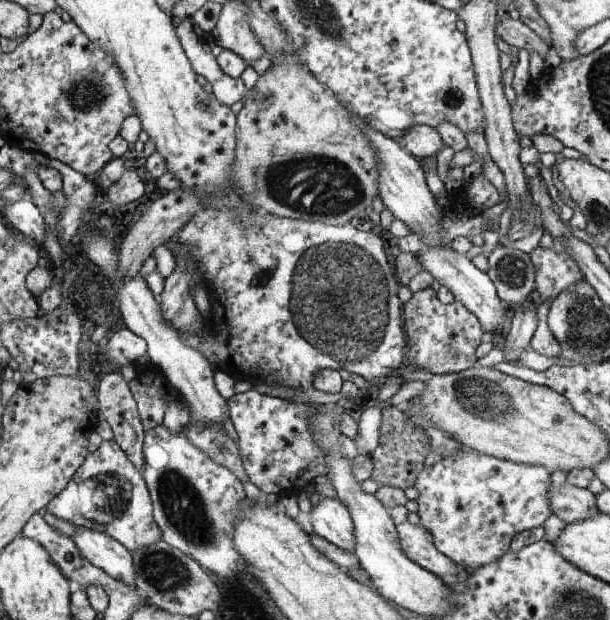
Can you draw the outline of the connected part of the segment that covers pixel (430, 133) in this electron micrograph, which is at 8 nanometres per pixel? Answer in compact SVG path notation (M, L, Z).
M429 125L412 126L399 141L405 150L422 159L436 156L445 147L440 131Z

